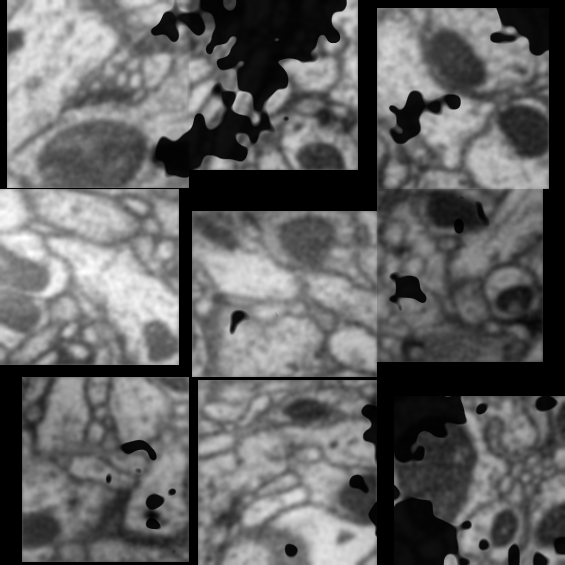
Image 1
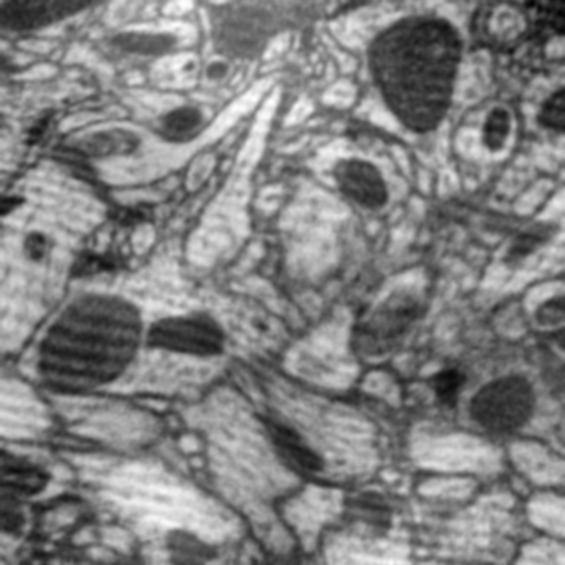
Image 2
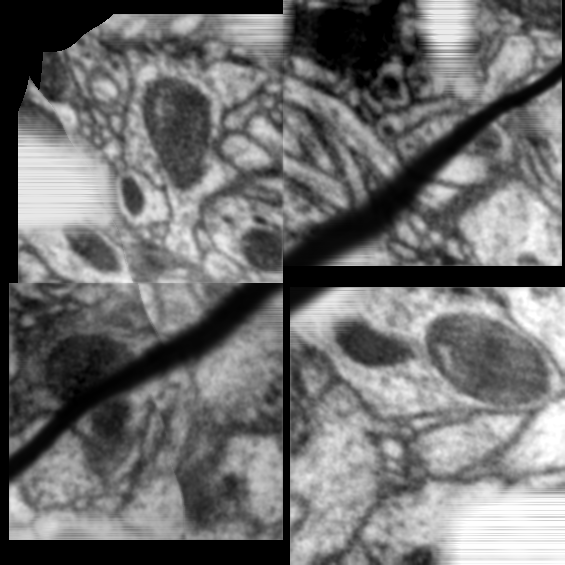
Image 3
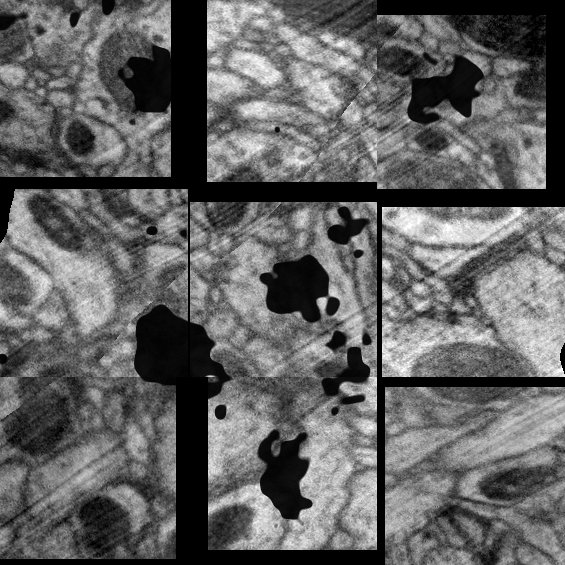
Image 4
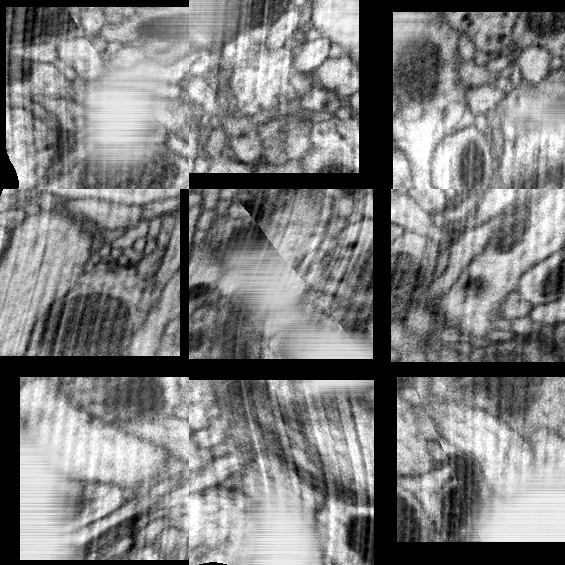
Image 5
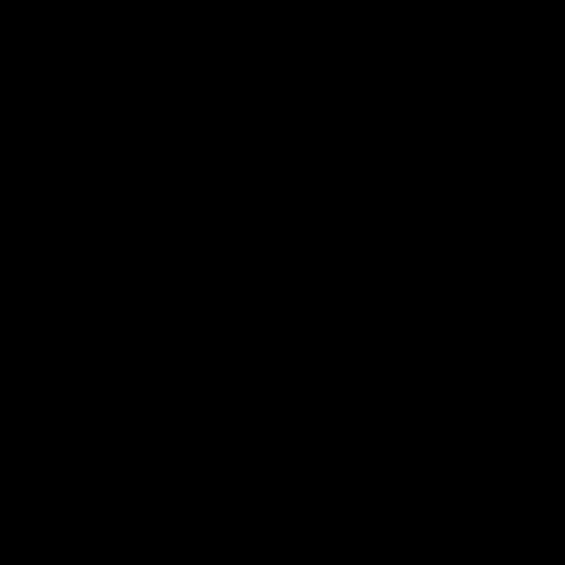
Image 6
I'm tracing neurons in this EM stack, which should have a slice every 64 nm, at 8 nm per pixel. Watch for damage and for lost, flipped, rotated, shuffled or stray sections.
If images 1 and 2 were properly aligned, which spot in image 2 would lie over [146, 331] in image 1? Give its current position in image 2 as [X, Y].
[169, 536]

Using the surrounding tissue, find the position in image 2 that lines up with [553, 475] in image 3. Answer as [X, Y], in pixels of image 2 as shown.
[22, 450]

